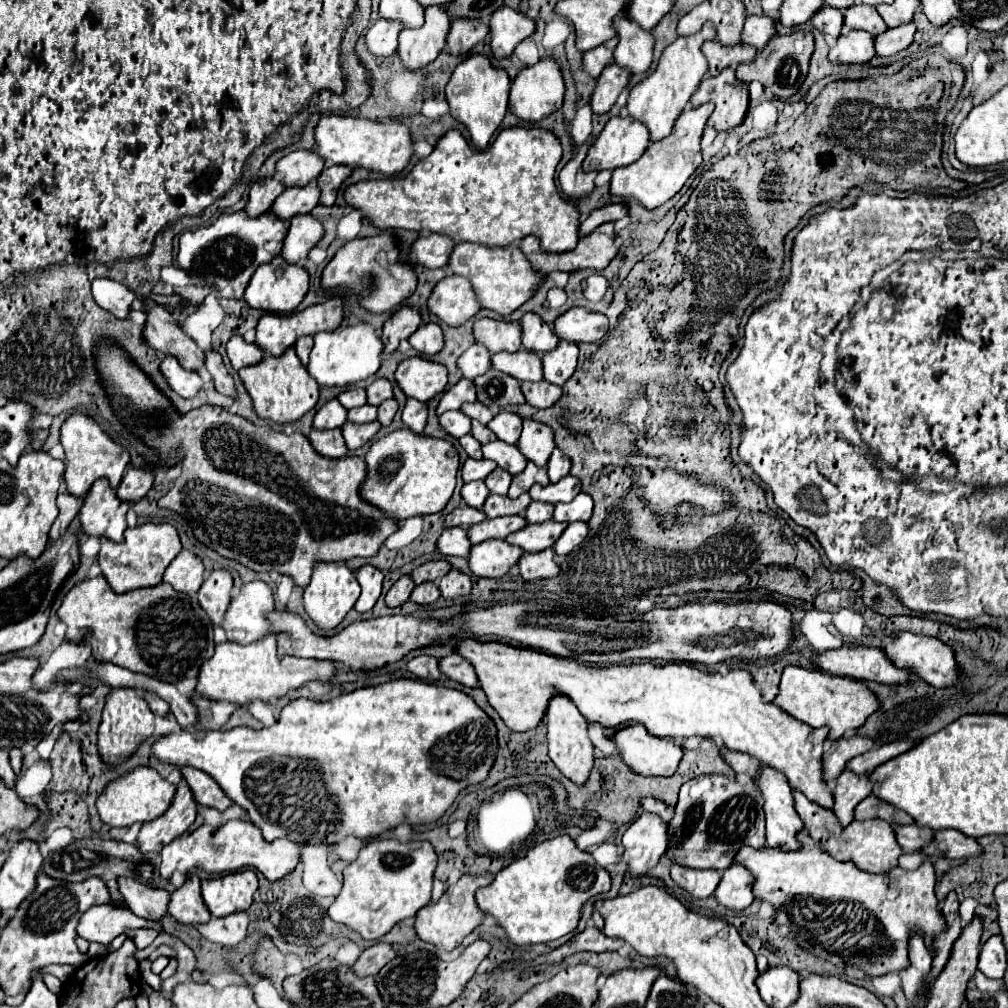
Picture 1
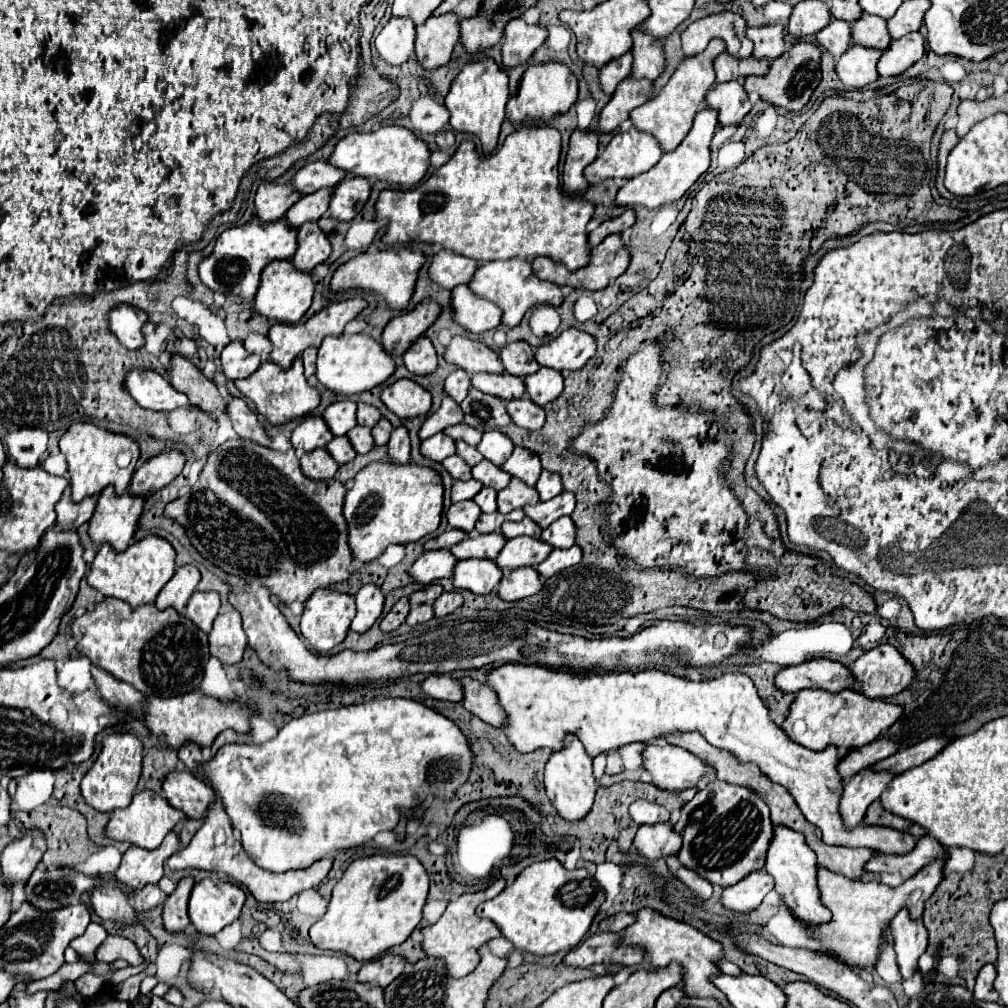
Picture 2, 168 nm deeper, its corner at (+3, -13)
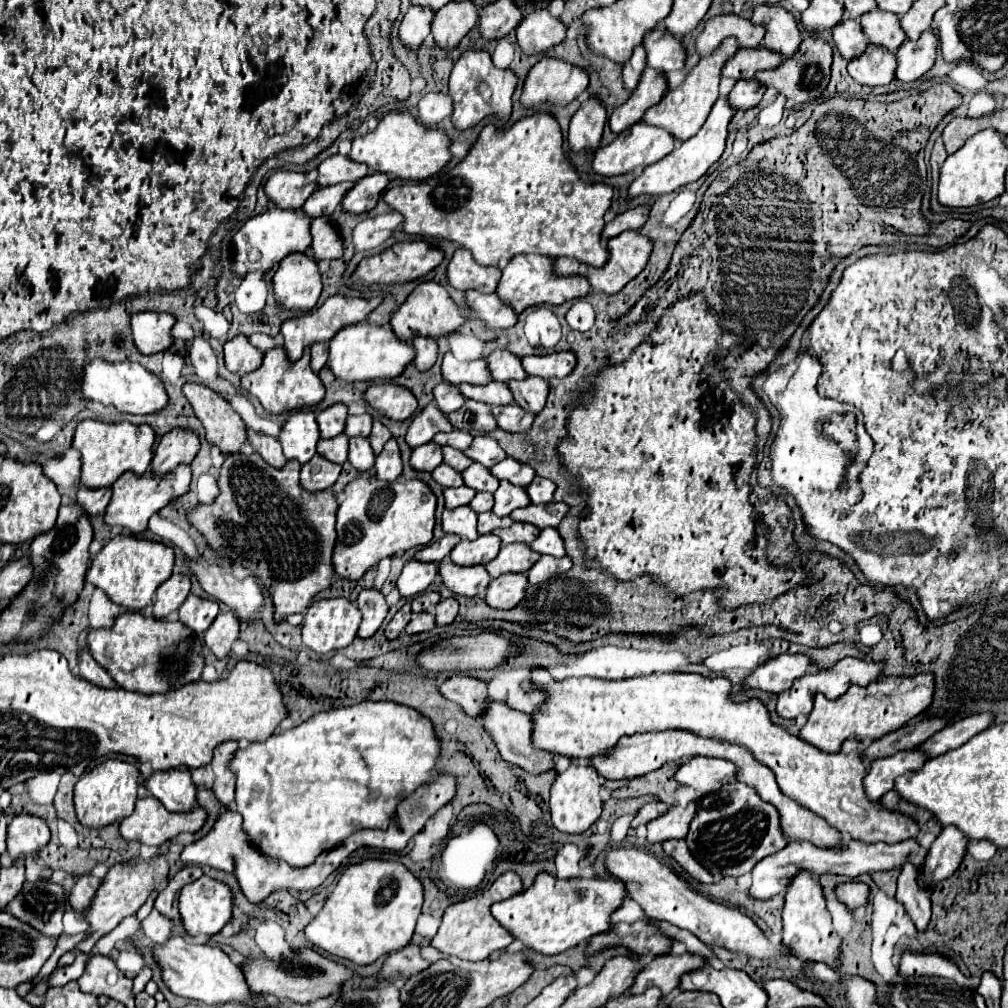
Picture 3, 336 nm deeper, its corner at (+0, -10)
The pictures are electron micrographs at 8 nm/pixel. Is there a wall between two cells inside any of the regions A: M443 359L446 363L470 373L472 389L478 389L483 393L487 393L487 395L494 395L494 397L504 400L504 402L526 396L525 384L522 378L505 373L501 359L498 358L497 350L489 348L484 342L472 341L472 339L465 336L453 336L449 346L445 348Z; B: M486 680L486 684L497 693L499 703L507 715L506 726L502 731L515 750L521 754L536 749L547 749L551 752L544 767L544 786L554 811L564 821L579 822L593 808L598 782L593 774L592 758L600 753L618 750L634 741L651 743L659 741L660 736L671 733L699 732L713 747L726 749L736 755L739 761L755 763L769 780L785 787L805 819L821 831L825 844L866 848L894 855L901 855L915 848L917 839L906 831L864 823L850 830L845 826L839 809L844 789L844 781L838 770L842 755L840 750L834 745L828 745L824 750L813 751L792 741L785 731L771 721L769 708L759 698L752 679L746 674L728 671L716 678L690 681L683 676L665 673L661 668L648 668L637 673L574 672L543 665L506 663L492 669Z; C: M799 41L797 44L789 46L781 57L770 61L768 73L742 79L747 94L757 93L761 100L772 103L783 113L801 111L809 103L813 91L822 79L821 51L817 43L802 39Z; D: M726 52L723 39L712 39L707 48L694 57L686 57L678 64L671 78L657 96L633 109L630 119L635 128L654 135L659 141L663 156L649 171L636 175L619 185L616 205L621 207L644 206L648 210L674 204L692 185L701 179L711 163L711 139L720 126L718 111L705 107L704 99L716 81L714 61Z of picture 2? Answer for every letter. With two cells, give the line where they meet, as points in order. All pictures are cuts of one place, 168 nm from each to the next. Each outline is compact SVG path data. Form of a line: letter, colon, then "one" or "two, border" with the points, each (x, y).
A: two, border (503, 372), (477, 372), (470, 374)
B: two, border (551, 752), (559, 750), (563, 746), (563, 740), (569, 734), (572, 734), (592, 757)
C: one
D: two, border (704, 107), (694, 115), (692, 126), (680, 143), (673, 150), (664, 152)

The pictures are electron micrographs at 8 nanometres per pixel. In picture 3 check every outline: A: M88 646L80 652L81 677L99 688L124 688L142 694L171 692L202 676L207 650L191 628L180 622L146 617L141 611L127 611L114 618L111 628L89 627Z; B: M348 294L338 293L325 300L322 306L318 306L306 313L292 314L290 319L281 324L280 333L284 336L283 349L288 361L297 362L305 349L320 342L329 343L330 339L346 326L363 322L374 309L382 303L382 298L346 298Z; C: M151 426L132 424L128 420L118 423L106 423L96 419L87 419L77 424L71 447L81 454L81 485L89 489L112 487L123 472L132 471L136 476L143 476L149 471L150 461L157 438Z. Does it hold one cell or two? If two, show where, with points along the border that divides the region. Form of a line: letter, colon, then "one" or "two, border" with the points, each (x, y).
A: two, border (85, 648), (103, 667), (119, 686)
B: one
C: one

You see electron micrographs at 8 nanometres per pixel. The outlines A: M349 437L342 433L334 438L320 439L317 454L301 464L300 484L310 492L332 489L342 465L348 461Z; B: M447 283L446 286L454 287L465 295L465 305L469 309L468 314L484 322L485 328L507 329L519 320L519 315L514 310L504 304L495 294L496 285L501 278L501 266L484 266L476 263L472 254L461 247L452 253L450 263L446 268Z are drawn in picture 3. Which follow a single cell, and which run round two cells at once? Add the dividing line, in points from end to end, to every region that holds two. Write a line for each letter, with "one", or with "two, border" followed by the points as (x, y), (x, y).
A: two, border (317, 453), (329, 459), (340, 465)
B: two, border (494, 293), (484, 293), (468, 289), (464, 294)

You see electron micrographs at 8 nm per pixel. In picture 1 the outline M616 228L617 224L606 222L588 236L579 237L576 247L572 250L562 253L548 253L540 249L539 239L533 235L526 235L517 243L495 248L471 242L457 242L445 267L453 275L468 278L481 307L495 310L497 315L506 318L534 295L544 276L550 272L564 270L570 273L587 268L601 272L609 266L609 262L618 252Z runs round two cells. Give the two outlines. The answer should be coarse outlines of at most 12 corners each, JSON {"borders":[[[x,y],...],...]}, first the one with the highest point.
{"borders":[[[606,222],[562,253],[518,241],[532,268],[544,276],[587,268],[601,272],[618,252],[617,224]],[[457,242],[445,266],[506,318],[544,275],[519,243]]]}

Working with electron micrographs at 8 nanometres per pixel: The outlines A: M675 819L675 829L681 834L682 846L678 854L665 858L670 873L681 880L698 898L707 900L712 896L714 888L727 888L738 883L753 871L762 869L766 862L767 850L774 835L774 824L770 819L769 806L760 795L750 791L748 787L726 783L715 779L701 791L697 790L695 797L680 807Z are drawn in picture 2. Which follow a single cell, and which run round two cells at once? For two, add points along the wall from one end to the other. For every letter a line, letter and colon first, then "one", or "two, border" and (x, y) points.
A: two, border (677, 854), (676, 857), (680, 862), (706, 878), (715, 886)

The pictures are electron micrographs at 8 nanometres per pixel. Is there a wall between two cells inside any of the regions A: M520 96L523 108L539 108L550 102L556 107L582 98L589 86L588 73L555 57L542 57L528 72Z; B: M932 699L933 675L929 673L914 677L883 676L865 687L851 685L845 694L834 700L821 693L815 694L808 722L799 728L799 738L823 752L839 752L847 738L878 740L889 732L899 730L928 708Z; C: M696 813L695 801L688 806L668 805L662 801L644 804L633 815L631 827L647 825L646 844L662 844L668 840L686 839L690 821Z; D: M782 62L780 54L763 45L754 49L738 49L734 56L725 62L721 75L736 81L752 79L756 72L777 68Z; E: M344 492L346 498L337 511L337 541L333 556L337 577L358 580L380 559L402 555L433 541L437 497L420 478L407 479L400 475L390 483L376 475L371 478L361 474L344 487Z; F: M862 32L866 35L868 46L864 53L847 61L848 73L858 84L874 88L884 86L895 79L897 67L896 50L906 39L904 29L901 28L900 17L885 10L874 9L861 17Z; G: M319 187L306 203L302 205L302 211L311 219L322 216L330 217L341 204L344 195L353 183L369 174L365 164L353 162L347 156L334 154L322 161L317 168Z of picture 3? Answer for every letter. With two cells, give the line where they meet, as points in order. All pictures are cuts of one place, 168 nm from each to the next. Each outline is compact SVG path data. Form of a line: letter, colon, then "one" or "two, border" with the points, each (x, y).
A: one
B: one
C: two, border (670, 806), (664, 813), (652, 819), (647, 825)
D: one
E: one
F: two, border (868, 43), (882, 45), (895, 52)
G: two, border (352, 183), (340, 182), (319, 187)

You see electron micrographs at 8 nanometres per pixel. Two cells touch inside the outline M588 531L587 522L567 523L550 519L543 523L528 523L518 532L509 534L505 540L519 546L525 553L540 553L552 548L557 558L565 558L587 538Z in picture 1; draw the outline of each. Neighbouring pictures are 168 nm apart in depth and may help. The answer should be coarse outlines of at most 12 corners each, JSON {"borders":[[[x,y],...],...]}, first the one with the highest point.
{"borders":[[[567,522],[528,523],[505,540],[525,553],[551,549]],[[587,522],[568,523],[552,547],[565,558],[587,538]]]}

